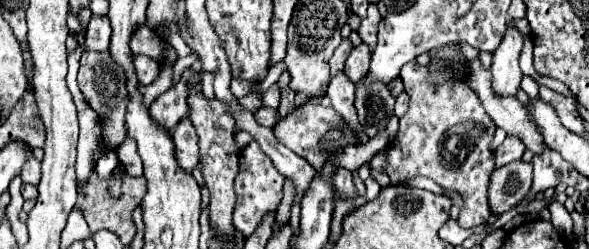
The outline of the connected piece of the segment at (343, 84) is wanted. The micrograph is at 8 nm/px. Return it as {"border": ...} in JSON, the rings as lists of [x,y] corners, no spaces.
{"border":[[[338,73],[338,75],[330,81],[326,95],[328,95],[330,101],[332,101],[332,107],[334,107],[334,109],[344,117],[344,121],[354,129],[357,139],[361,139],[360,142],[367,142],[369,137],[364,132],[364,127],[358,123],[356,109],[354,109],[354,83],[350,83],[344,73]]]}

